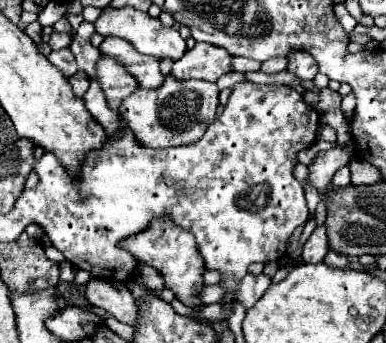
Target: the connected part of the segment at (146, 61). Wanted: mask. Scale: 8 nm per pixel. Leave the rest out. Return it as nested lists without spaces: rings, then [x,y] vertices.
[[[108,36],[100,44],[100,52],[118,60],[126,68],[126,72],[136,78],[140,88],[156,88],[164,82],[164,76],[158,68],[158,60],[138,54],[138,50],[134,50],[134,46],[130,46],[130,42],[126,40]]]

